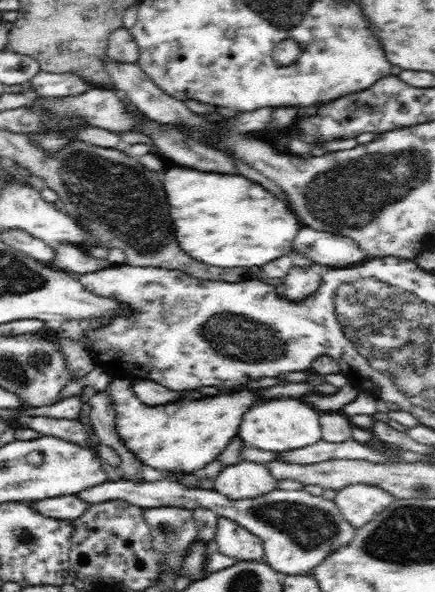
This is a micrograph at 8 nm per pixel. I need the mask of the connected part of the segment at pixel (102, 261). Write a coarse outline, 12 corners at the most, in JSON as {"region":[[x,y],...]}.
{"region":[[54,244],[50,266],[83,276],[112,266],[79,246]]}

